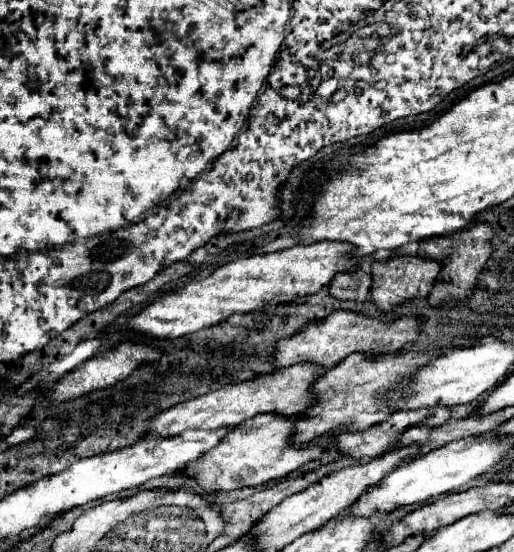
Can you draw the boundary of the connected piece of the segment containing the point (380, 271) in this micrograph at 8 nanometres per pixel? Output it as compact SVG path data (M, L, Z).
M399 254L393 256L389 260L383 262L373 262L371 264L371 276L373 276L373 284L371 284L371 300L381 308L381 310L389 310L393 304L405 302L409 298L421 296L425 298L435 282L435 278L439 276L439 268L441 264L437 264L435 260L423 258L419 254Z

